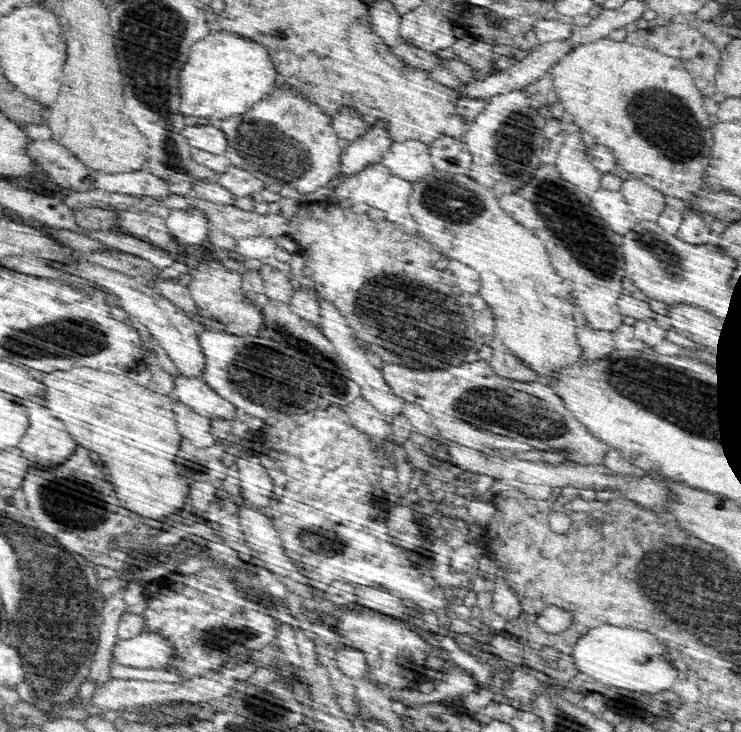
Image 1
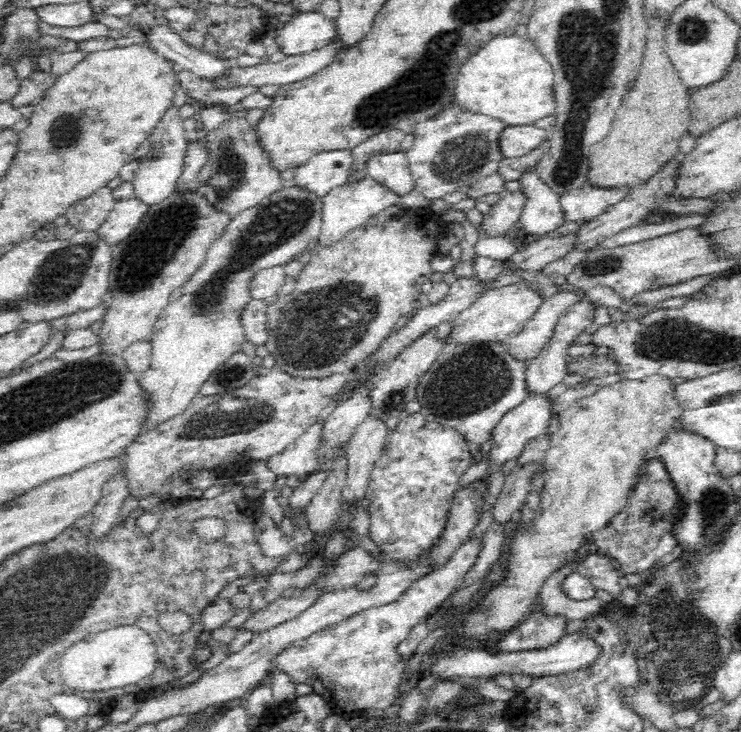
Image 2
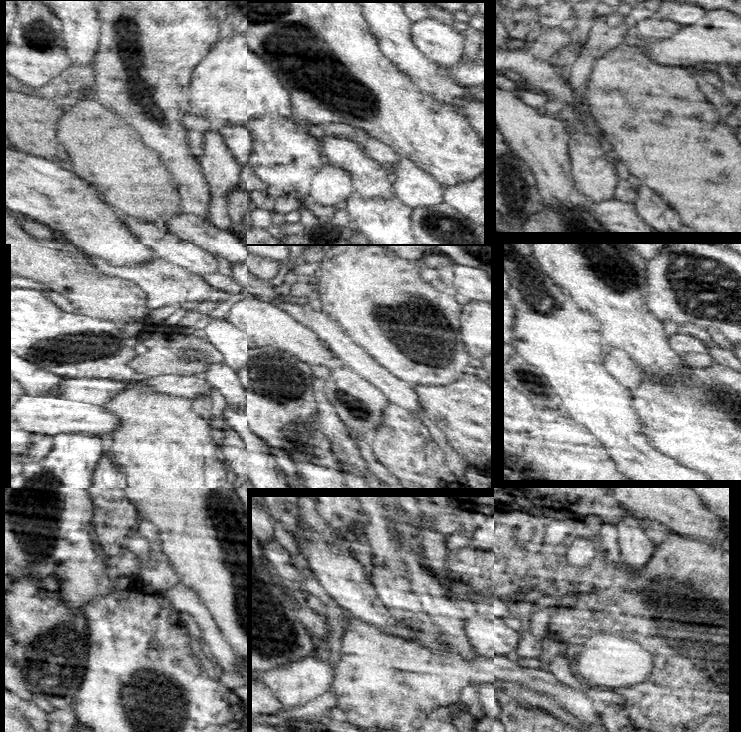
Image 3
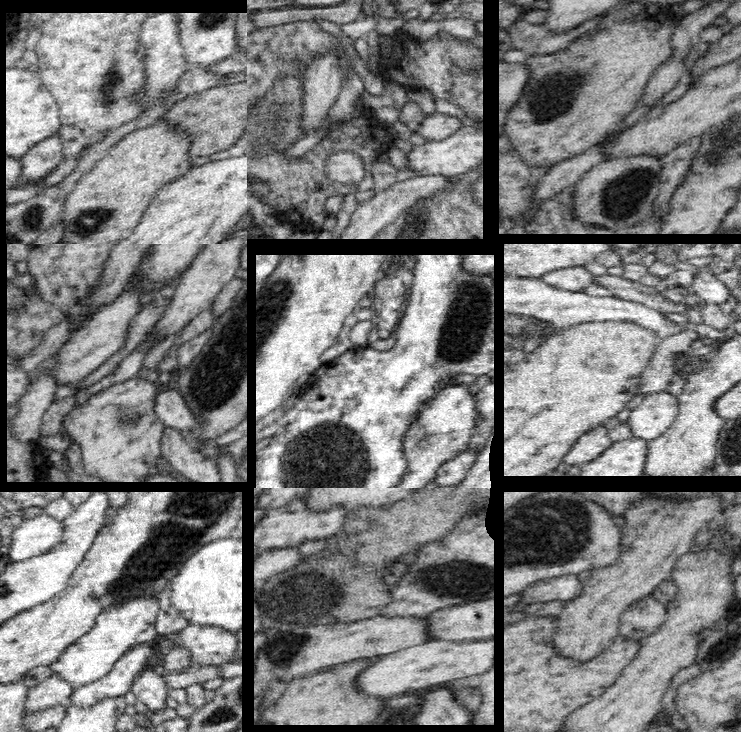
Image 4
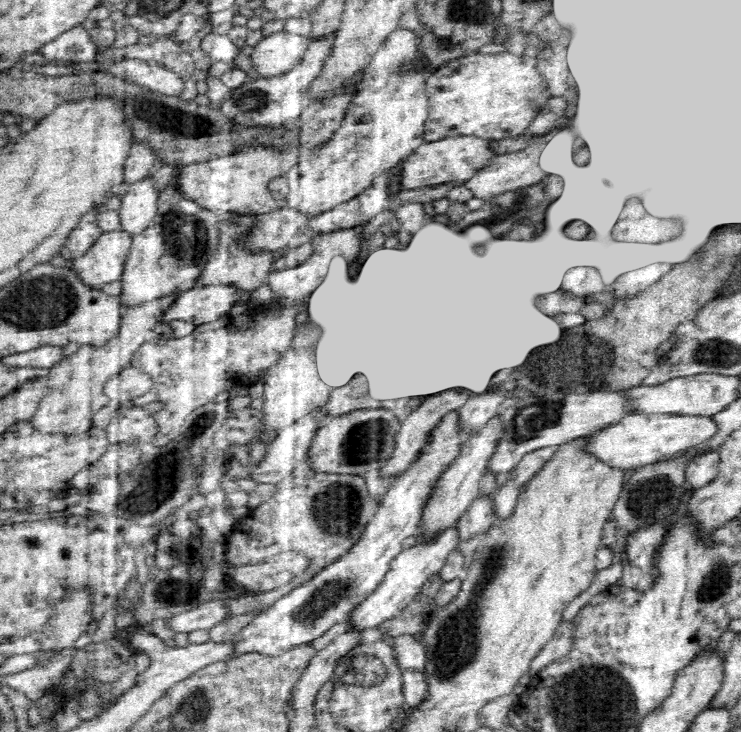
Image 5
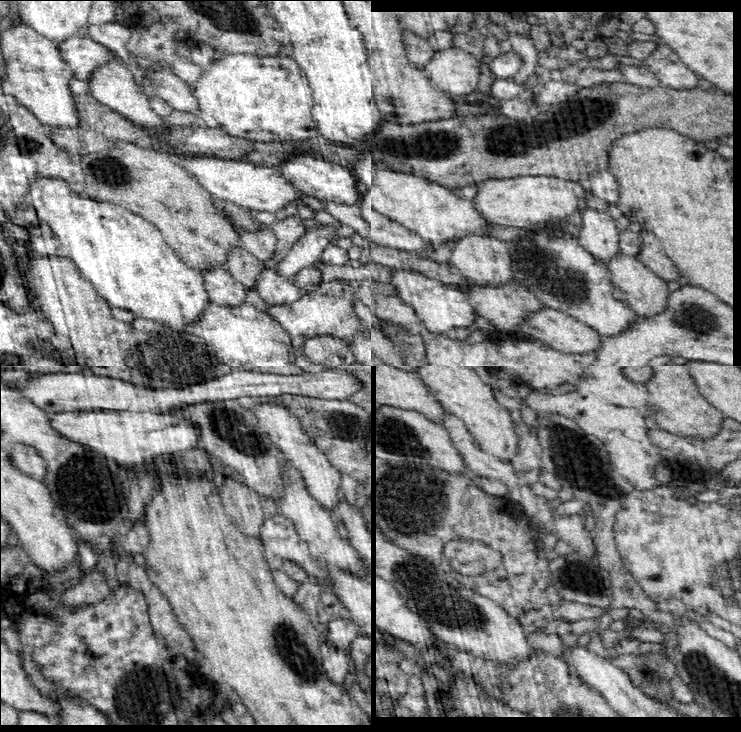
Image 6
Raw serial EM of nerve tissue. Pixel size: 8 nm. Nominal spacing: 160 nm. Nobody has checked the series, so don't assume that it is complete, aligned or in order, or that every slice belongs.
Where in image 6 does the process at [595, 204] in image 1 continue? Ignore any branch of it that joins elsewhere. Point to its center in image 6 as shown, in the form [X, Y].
[646, 294]

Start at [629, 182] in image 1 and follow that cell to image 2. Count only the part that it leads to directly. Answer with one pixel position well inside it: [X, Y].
[90, 214]

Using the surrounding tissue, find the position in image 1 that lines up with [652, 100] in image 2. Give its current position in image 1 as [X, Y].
[88, 100]

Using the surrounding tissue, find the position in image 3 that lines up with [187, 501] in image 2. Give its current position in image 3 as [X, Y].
[547, 506]

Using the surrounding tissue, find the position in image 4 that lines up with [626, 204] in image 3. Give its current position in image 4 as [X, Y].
[624, 434]

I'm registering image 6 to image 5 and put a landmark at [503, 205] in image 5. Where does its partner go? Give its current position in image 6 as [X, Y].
[237, 206]

